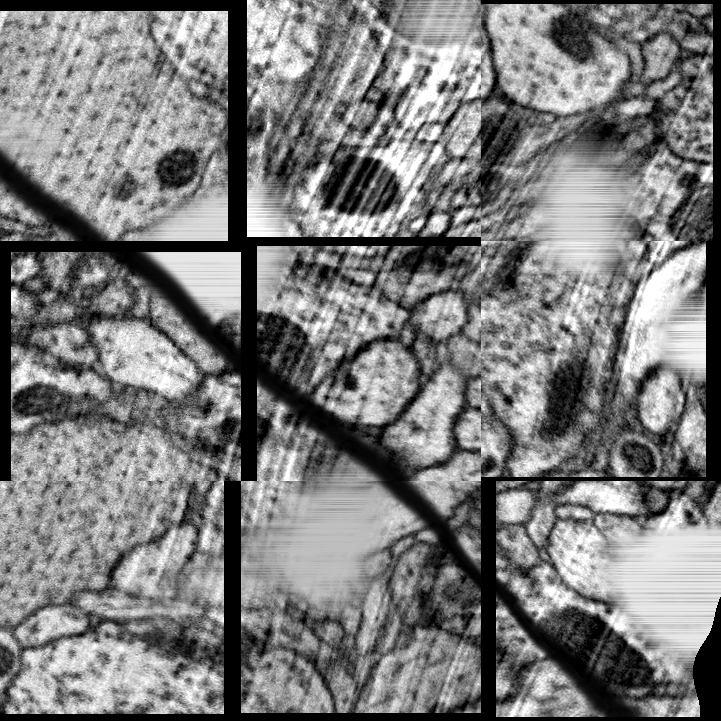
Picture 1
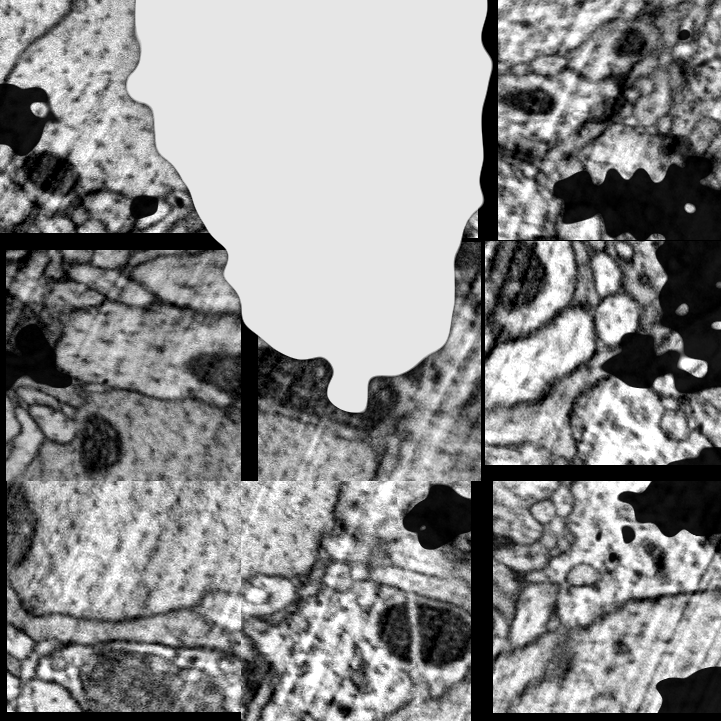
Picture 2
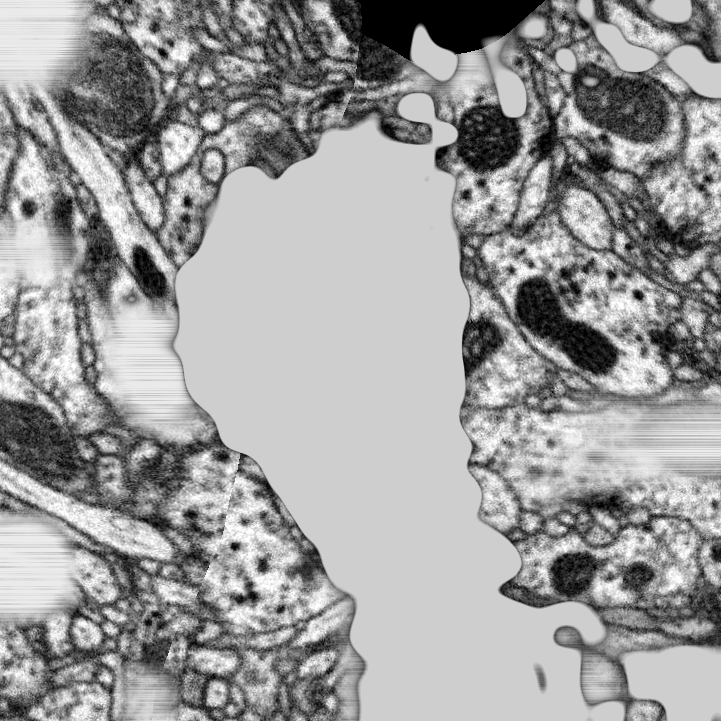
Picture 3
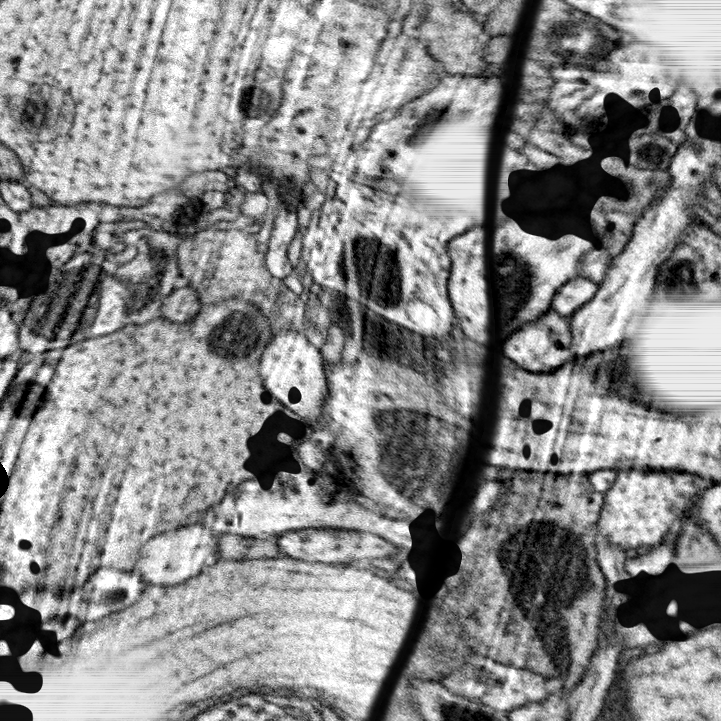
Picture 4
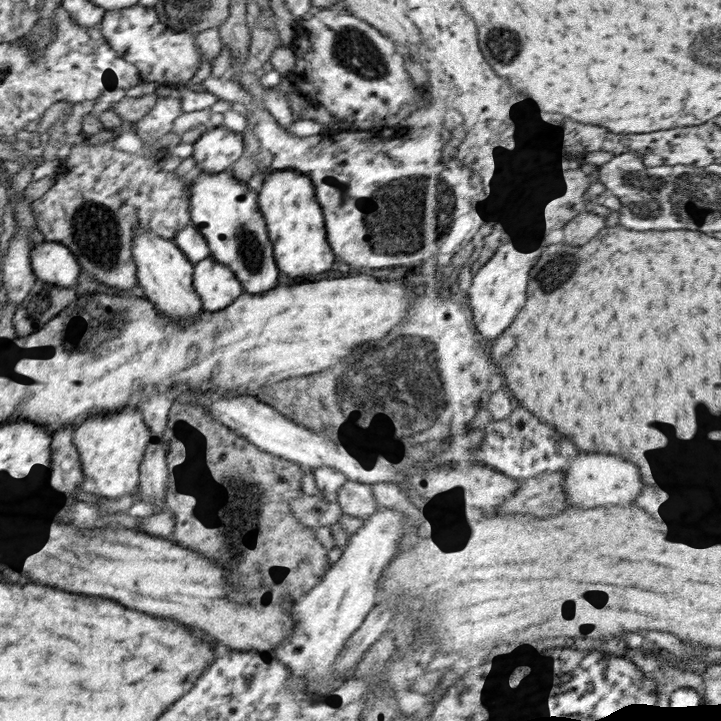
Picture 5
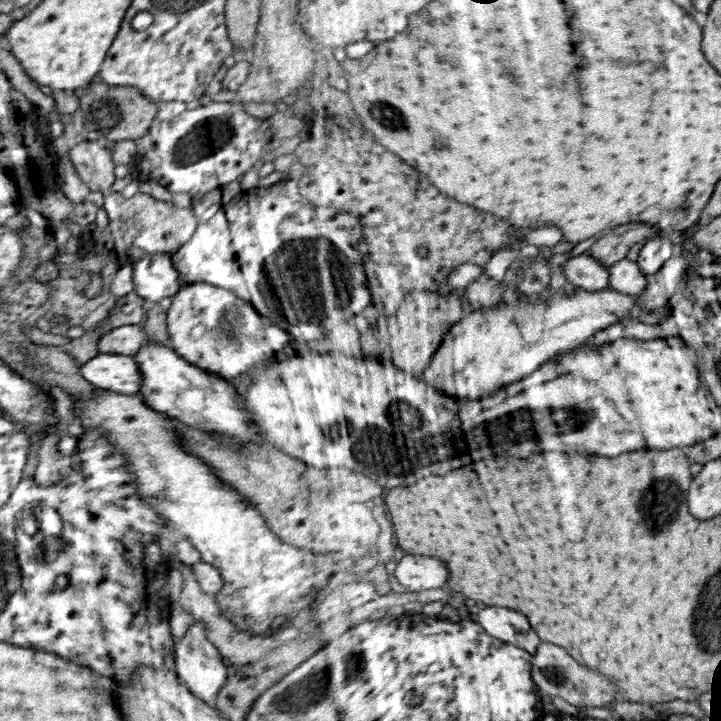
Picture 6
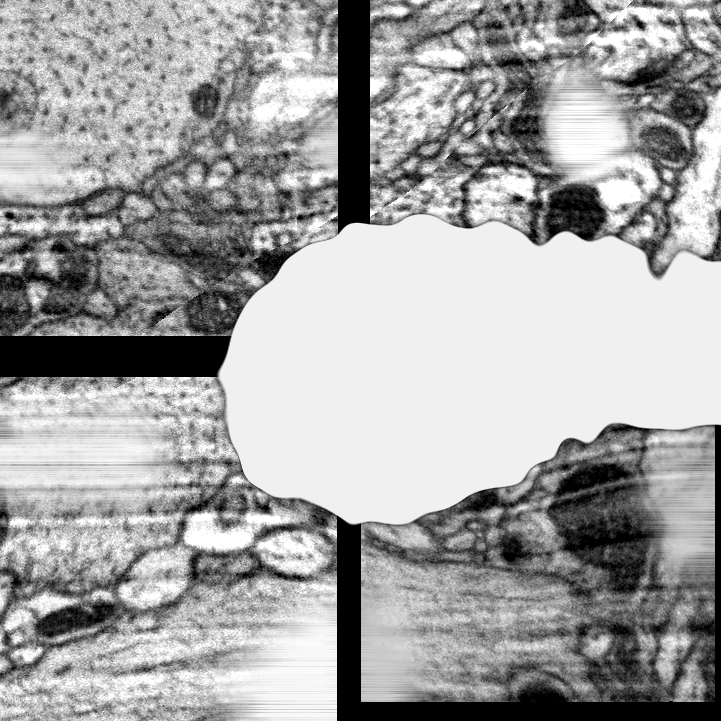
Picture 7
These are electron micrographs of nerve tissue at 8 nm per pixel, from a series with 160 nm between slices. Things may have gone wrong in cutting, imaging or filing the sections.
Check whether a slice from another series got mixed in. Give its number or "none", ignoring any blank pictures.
3

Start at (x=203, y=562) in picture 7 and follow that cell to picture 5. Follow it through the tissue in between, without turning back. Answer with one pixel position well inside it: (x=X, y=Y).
(x=542, y=494)

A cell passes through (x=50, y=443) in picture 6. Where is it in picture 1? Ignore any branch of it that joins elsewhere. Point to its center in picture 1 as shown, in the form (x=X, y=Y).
(x=521, y=549)

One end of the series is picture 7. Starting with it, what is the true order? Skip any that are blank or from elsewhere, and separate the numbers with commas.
7, 4, 5, 1, 6, 2

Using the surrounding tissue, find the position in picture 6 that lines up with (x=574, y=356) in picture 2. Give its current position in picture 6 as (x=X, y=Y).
(x=178, y=411)

